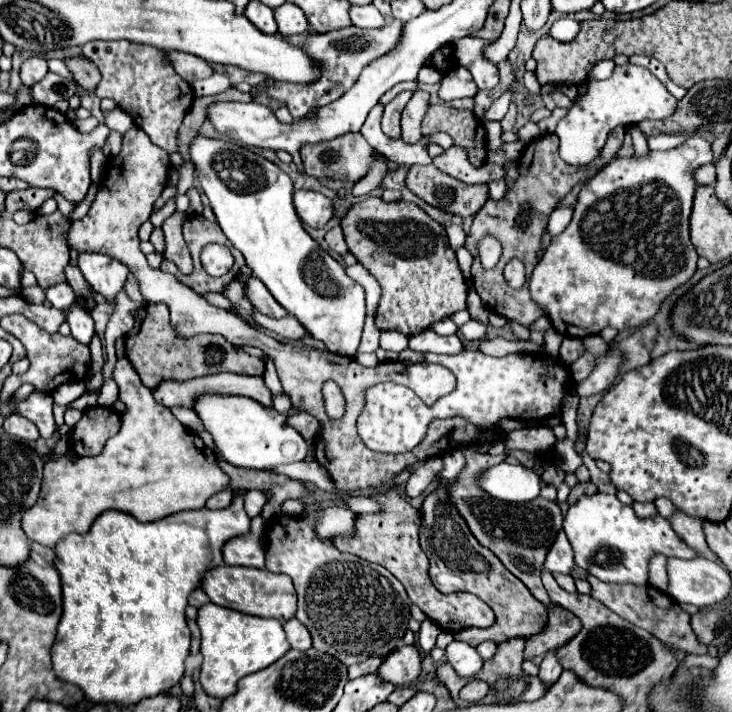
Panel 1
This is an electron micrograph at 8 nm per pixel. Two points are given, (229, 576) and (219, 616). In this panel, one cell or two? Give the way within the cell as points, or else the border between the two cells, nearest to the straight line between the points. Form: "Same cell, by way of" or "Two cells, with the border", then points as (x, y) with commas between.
Two cells, with the border (210, 602), (220, 605), (220, 607), (227, 607), (228, 609), (245, 613), (246, 615), (277, 619), (283, 624)

